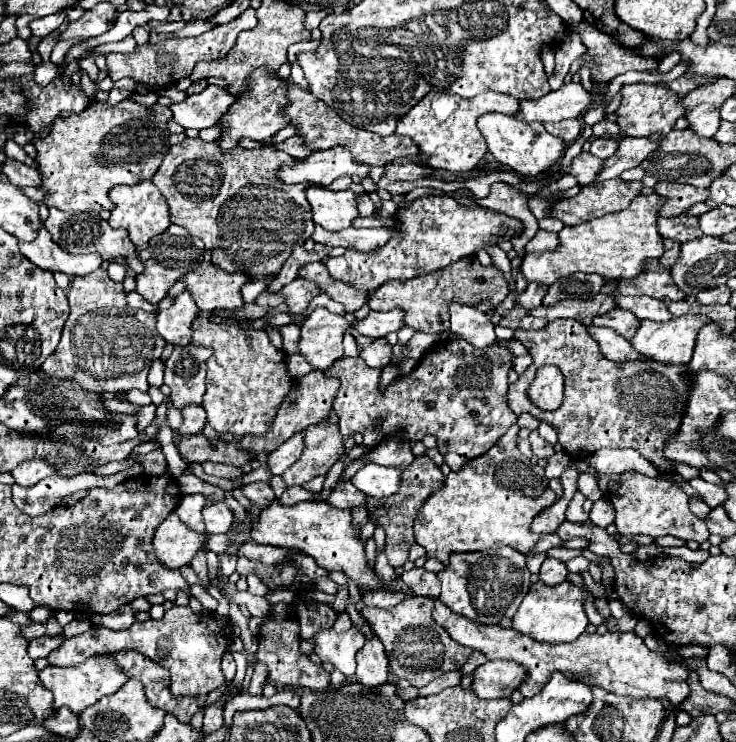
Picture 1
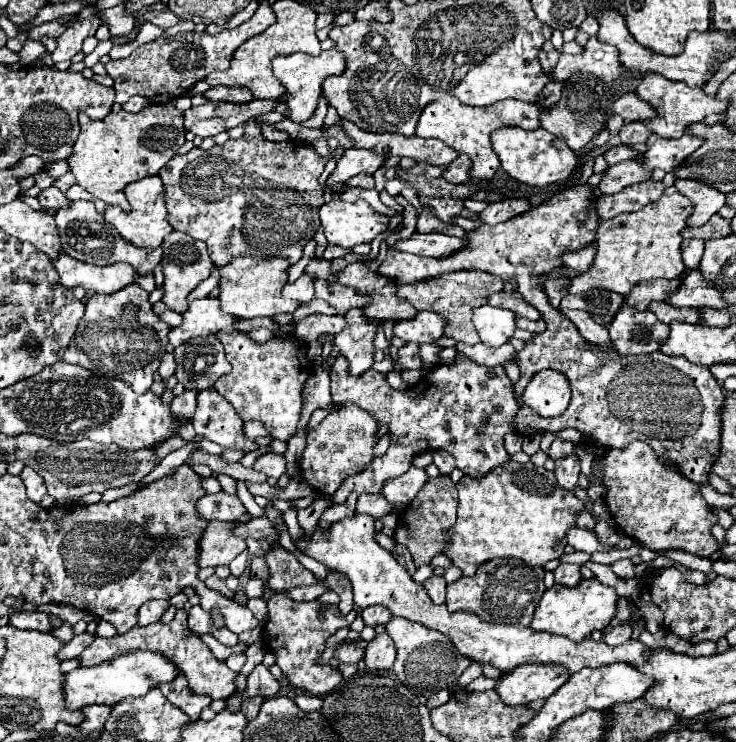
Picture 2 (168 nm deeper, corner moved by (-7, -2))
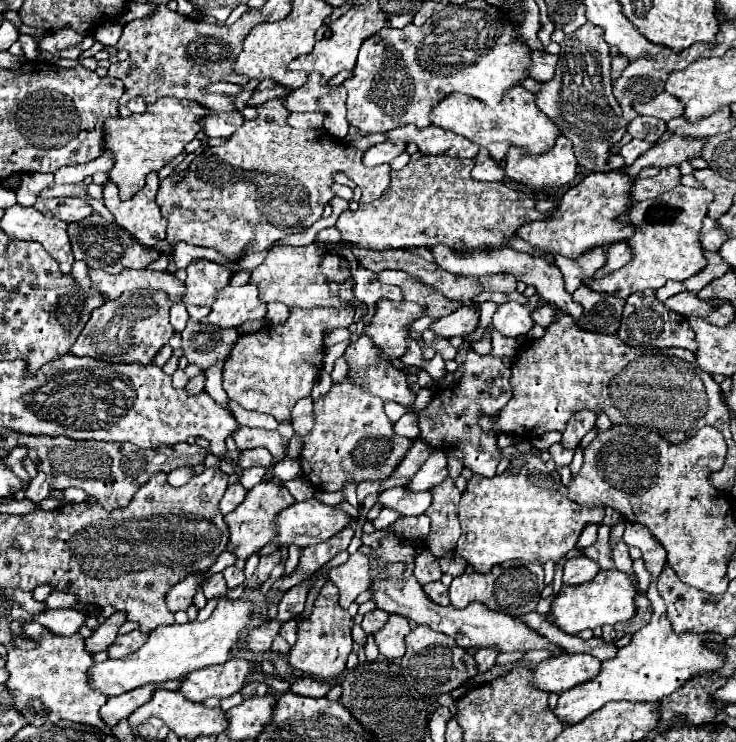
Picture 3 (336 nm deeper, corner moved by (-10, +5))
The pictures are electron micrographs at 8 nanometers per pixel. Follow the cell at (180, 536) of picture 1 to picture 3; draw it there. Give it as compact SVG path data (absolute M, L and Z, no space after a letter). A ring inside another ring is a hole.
M274 482L256 484L252 490L248 490L246 500L234 512L224 516L224 522L230 526L230 542L228 542L226 550L236 554L242 560L246 560L254 552L258 552L274 536L274 516L280 512L280 508L288 508L290 504L294 504L294 498L286 488L282 488Z

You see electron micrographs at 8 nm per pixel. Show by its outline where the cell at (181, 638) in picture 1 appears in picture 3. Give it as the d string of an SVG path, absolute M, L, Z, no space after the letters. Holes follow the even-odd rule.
M132 630L130 634L124 634L124 636L118 636L110 648L106 650L108 652L108 658L122 658L122 656L128 656L132 652L136 652L142 644L145 644L148 638L148 634L140 632L140 630Z

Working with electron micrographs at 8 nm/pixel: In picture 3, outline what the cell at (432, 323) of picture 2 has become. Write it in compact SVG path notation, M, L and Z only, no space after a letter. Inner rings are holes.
M462 306L462 308L458 308L458 310L454 310L452 314L434 320L434 322L430 324L430 330L432 330L436 336L452 338L452 336L470 334L470 332L474 332L476 326L478 326L478 310L472 310L472 308Z

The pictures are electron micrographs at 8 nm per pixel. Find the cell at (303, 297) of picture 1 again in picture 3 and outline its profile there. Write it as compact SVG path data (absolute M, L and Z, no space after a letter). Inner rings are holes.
M358 268L358 276L356 276L356 284L354 284L354 296L362 302L366 302L368 306L372 306L376 300L382 298L402 300L402 292L398 292L398 288L394 286L384 286L379 280L374 282L374 272ZM396 290L396 292L392 292Z

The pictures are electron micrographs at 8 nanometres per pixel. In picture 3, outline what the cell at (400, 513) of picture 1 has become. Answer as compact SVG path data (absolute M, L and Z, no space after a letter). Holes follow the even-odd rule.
M452 478L440 482L432 492L432 504L424 512L430 522L430 534L426 538L426 546L432 550L434 556L442 558L456 548L460 538L460 518L458 518L458 502L460 490L454 486Z

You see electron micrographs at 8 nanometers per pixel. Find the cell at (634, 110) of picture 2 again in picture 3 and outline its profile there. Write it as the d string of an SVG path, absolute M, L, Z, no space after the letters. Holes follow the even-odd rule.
M662 92L646 104L634 102L634 110L642 116L656 116L666 122L666 120L672 120L682 114L682 104L678 104L678 100L674 96L670 96L668 92Z

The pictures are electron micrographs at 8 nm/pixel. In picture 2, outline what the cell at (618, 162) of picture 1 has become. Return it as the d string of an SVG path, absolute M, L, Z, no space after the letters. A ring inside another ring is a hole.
M689 133L681 139L663 139L659 135L651 135L647 145L649 151L639 157L647 169L675 171L695 149L703 145L703 139Z

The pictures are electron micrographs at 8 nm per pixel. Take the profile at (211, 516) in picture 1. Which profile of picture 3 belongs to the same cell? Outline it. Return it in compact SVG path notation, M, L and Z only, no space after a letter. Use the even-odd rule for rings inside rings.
M314 498L296 502L276 514L276 534L272 542L278 546L296 544L306 548L334 536L334 532L338 532L346 520L350 520L346 512L320 504Z

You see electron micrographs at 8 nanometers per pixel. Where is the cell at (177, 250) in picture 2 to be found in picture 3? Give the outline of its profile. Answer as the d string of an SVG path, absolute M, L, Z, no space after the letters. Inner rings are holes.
M206 258L192 260L186 272L186 294L182 296L182 302L196 306L210 306L216 300L218 288L224 288L232 276L232 272L226 266L220 266Z

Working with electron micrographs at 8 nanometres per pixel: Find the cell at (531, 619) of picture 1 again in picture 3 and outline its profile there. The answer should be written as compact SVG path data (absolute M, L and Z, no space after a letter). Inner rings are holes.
M602 570L594 576L594 580L586 582L586 584L578 584L578 586L564 584L552 600L550 616L554 618L554 624L562 632L578 634L586 628L594 630L604 624L616 624L616 622L630 620L630 616L634 616L634 612L636 612L634 596L636 596L636 590L634 590L632 578L628 574L624 574L620 570Z

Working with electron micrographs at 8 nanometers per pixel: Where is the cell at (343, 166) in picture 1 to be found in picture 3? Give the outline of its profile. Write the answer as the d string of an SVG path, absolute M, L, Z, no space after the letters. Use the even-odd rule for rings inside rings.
M382 142L382 144L374 144L370 146L364 154L362 154L362 164L364 166L376 166L382 162L390 162L392 158L396 158L398 154L402 154L406 148L406 142Z

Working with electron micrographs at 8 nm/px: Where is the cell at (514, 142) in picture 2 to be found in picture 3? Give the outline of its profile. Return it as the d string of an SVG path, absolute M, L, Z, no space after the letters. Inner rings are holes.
M558 136L556 144L544 154L528 154L520 146L510 146L504 172L508 178L526 186L546 188L570 184L576 176L576 156L566 136Z

